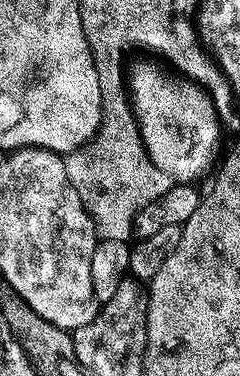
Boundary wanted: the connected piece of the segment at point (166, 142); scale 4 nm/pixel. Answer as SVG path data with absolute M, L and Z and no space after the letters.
M142 61L128 73L130 104L134 107L134 118L138 120L138 130L152 163L160 167L174 183L198 183L202 176L215 168L219 160L218 148L222 145L224 128L217 115L217 107L207 91L195 83L170 85L170 81L150 61Z

